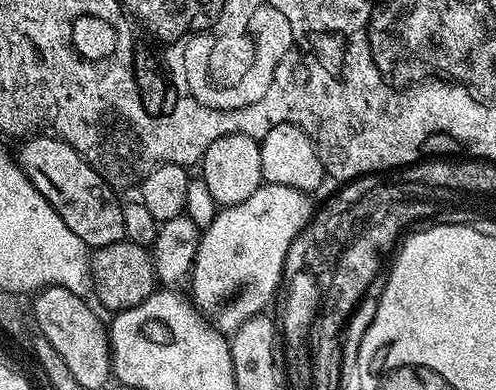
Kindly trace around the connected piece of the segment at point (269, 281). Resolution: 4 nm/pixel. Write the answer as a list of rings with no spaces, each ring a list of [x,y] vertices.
[[[267,182],[261,183],[258,190],[254,190],[254,194],[250,194],[250,198],[246,198],[246,202],[238,202],[229,208],[221,207],[216,213],[214,222],[209,228],[203,229],[200,245],[196,251],[196,260],[192,263],[192,271],[190,273],[190,281],[192,280],[192,292],[190,291],[190,299],[197,312],[221,334],[233,334],[242,326],[242,322],[246,322],[252,316],[261,315],[265,311],[264,308],[272,300],[272,295],[276,292],[276,287],[280,284],[280,278],[285,275],[285,264],[290,260],[291,244],[301,231],[307,227],[310,221],[308,215],[308,200],[310,200],[309,193],[300,192],[297,188],[290,186],[278,186],[277,184],[269,184]]]

